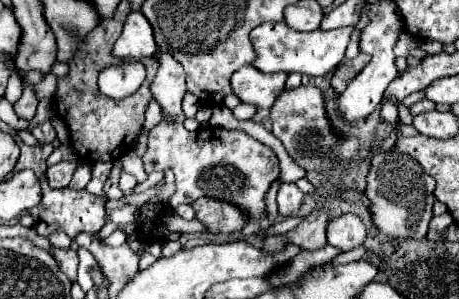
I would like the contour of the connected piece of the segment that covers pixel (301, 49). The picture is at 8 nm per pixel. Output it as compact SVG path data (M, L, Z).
M265 22L251 32L251 44L255 46L257 60L253 62L255 68L261 72L299 72L303 76L325 76L333 72L339 62L343 62L347 44L355 26L337 28L337 30L313 30L313 32L297 32L289 28L285 22Z

